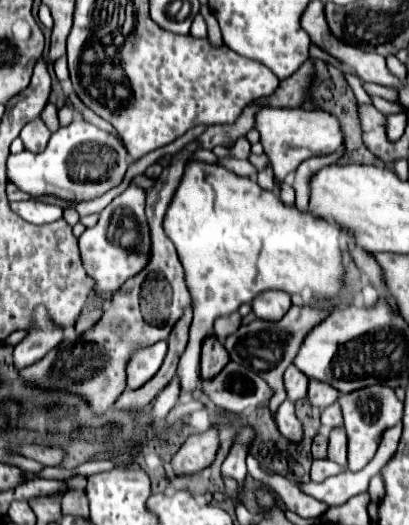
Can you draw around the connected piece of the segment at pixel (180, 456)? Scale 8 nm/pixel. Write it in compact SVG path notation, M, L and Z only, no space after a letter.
M210 426L206 432L188 436L186 442L172 456L172 476L190 476L194 472L202 472L202 468L208 468L214 462L218 446L220 438L216 426Z

